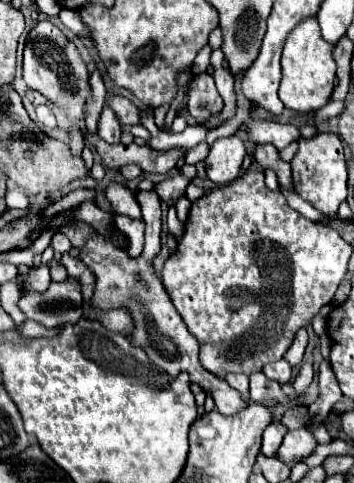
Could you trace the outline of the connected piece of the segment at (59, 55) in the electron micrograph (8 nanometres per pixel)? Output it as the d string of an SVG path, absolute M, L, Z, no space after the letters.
M48 20L38 22L28 34L24 48L24 82L28 84L28 88L40 92L44 98L48 98L56 108L60 108L68 116L70 120L68 148L74 156L80 156L84 148L82 146L84 132L78 128L78 124L86 120L84 108L88 98L92 96L88 64L82 60L78 48L62 34L62 30Z

